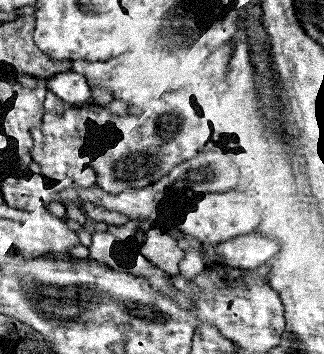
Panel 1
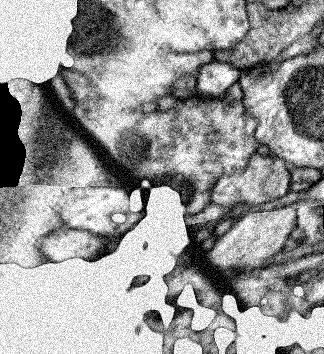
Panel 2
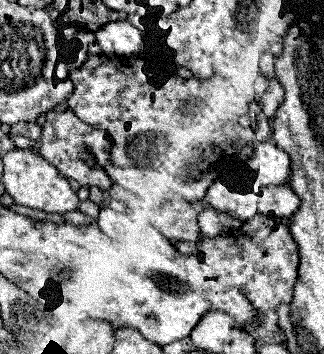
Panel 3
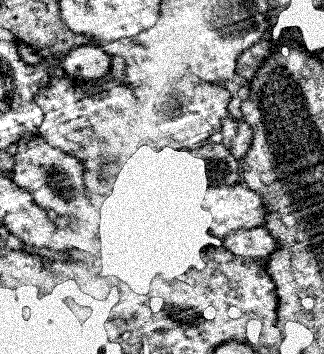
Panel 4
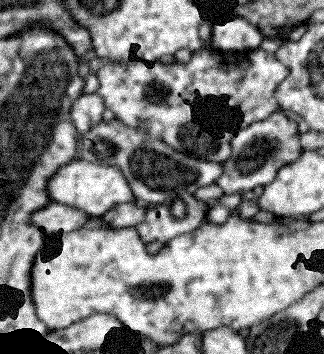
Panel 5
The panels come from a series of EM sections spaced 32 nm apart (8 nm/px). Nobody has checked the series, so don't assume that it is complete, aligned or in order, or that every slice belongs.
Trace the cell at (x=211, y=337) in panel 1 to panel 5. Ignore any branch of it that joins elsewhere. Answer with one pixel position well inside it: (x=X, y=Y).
(x=97, y=330)

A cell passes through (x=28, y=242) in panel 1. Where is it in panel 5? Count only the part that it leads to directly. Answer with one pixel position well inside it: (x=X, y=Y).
(x=300, y=190)

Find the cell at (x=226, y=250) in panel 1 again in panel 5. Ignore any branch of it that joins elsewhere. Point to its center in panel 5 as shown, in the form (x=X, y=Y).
(x=56, y=218)

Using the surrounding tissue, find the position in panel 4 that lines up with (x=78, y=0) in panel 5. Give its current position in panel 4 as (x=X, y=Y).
(x=256, y=23)

